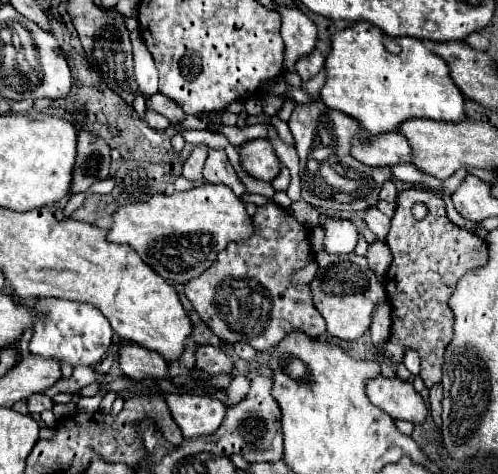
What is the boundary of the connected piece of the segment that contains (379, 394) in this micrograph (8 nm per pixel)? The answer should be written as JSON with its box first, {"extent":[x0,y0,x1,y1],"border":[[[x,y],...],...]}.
{"extent":[367,375,427,423],"border":[[[377,375],[367,381],[367,397],[369,401],[389,413],[393,419],[405,419],[411,423],[423,423],[427,417],[427,407],[423,397],[413,389],[411,383],[401,381],[397,377],[387,379]]]}

